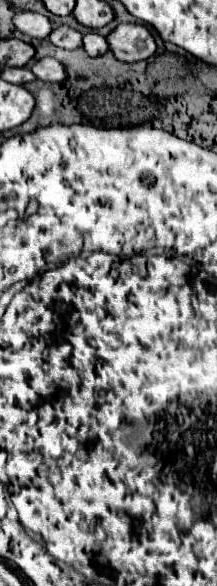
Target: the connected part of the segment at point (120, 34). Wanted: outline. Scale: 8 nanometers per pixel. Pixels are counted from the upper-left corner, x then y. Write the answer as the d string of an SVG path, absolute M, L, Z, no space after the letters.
M120 24L108 36L110 50L122 62L140 62L148 60L156 52L154 36L146 26L140 24Z

